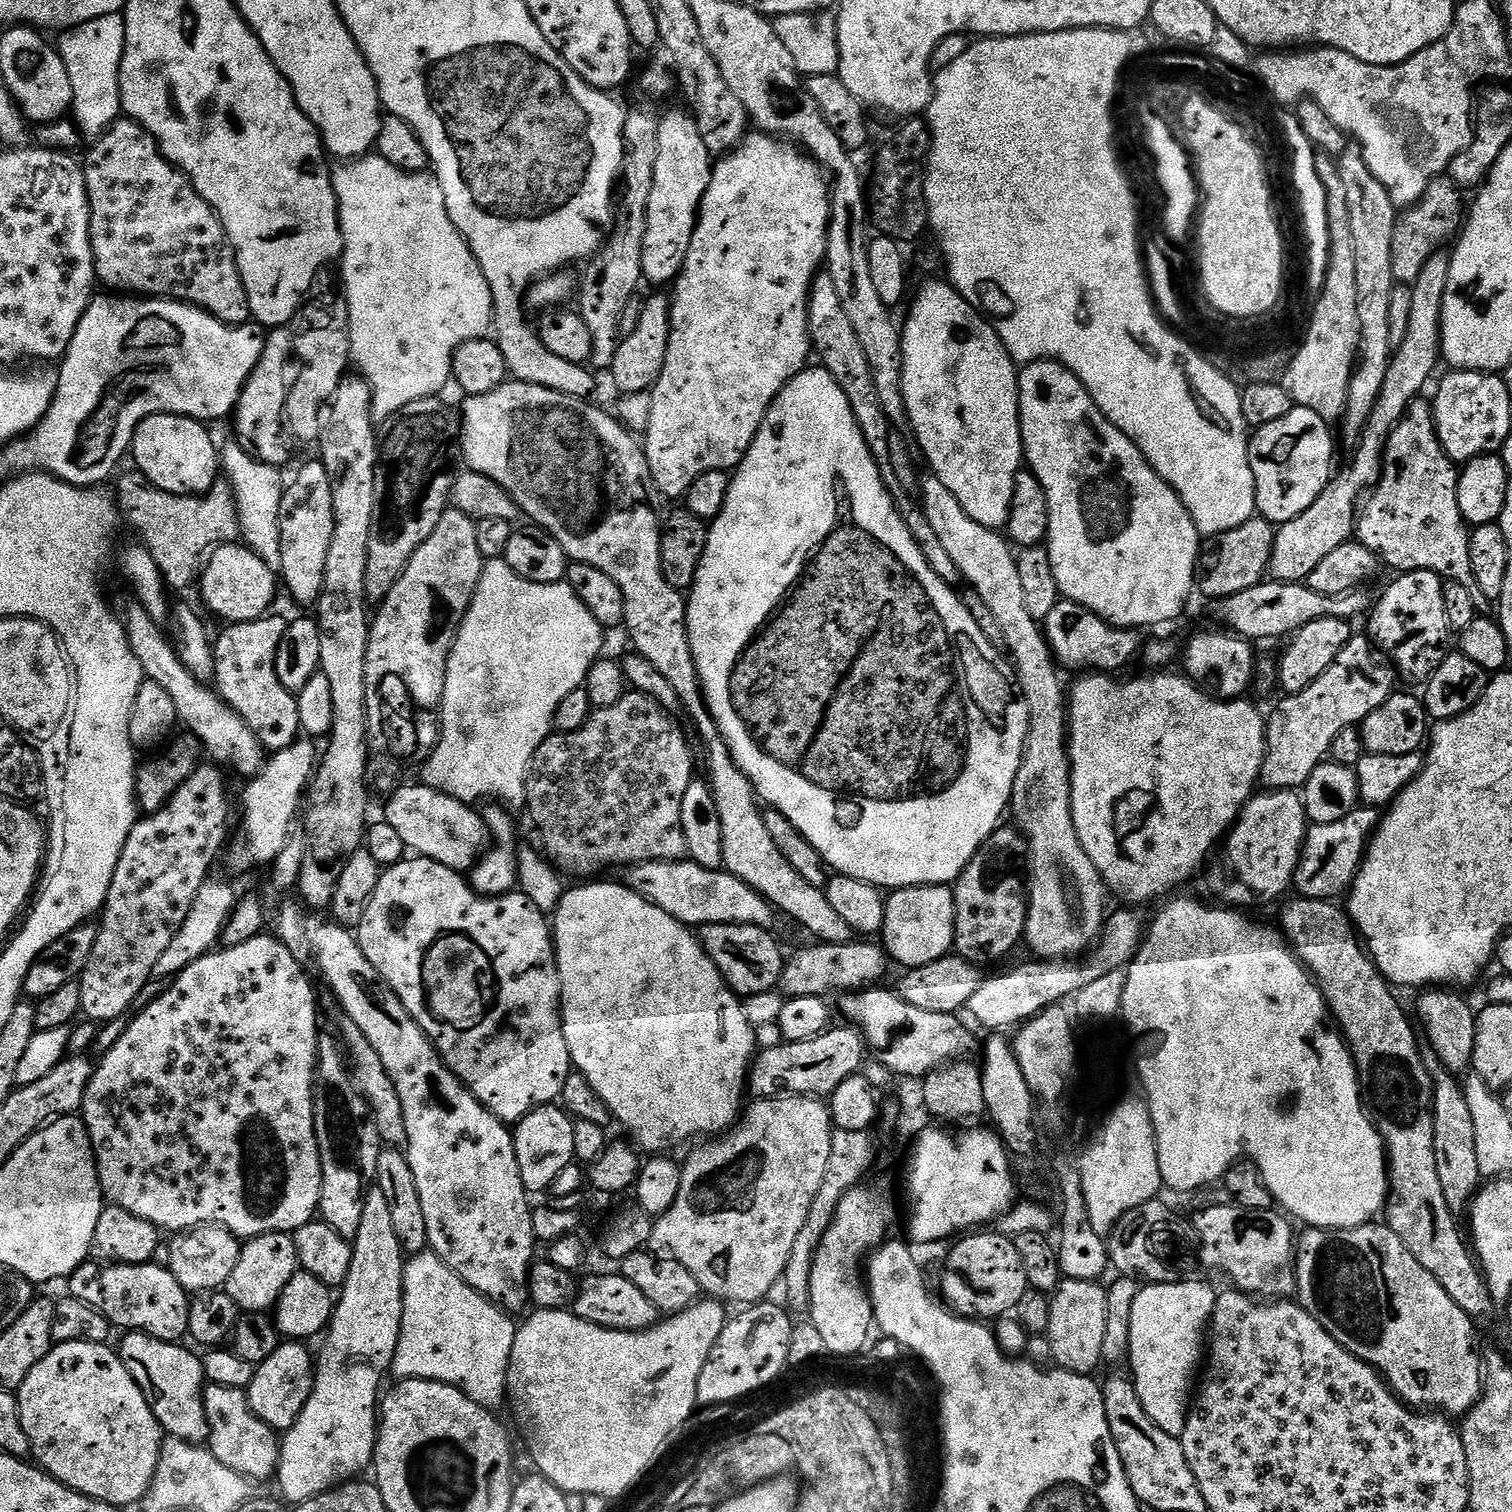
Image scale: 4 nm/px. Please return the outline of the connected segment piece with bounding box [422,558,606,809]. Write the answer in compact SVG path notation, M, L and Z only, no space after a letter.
M504 559L487 561L450 650L446 686L438 709L438 739L428 759L423 761L423 783L442 794L450 794L450 798L458 798L463 804L476 806L479 800L492 800L488 802L523 809L530 762L538 746L553 735L554 714L562 698L583 688L590 666L601 659L604 636L605 629L582 606L568 583L526 582L526 578L510 570Z

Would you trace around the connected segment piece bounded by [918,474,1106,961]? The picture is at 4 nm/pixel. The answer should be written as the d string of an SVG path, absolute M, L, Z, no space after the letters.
M931 474L925 476L925 480L923 477L918 484L918 499L924 509L926 518L930 518L930 526L938 533L938 539L942 542L943 548L950 554L950 559L958 566L961 577L968 584L967 587L971 591L976 592L978 598L982 598L982 602L986 602L986 606L990 606L990 610L998 622L998 627L1002 630L1002 638L1004 639L1003 647L1006 649L1007 655L1015 667L1016 682L1020 686L1020 693L1024 696L1024 701L1028 707L1028 733L1026 734L1026 742L1022 750L1022 762L1018 766L1018 774L1014 778L1012 799L1010 801L1010 816L1016 819L1014 821L1015 827L1019 829L1026 841L1026 868L1028 864L1028 876L1026 872L1028 917L1026 918L1022 940L1025 945L1028 943L1029 950L1036 955L1033 957L1040 960L1059 961L1065 958L1080 958L1095 945L1096 941L1100 938L1101 930L1104 929L1106 919L1106 911L1104 912L1104 892L1106 896L1106 885L1104 879L1100 877L1098 866L1094 866L1094 862L1090 862L1090 854L1086 854L1086 850L1078 838L1078 830L1074 826L1074 818L1072 817L1072 763L1068 757L1068 704L1066 703L1066 684L1064 688L1063 682L1060 681L1060 675L1062 675L1061 669L1056 663L1055 656L1052 655L1052 647L1048 645L1048 640L1044 636L1041 621L1039 619L1035 620L1032 617L1031 610L1028 609L1028 592L1024 589L1024 576L1020 573L1019 566L1016 565L1015 554L1012 553L1014 551L1013 545L997 529L987 528L978 522L974 522L974 518L970 518L970 514L966 514L966 510L962 510L958 498L954 498L954 494L950 494L950 490L946 490L946 486L942 486L942 482L936 476Z

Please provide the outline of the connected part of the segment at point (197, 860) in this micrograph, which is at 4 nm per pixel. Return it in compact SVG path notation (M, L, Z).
M201 763L164 807L137 819L126 838L126 846L122 846L106 902L98 916L94 950L90 950L90 962L86 962L78 981L82 990L80 1011L97 1025L104 1026L133 1011L132 1003L143 994L148 983L153 983L158 958L174 942L174 934L182 930L182 922L186 922L198 890L213 875L212 863L219 858L228 840L228 815L232 812L228 805L228 784L219 770L215 763Z

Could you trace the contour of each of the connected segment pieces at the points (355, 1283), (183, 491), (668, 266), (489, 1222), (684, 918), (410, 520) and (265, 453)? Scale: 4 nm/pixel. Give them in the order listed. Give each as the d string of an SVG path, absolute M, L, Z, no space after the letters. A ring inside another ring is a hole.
M369 1187L362 1204L362 1223L358 1225L358 1234L352 1245L350 1274L346 1274L346 1282L339 1289L338 1299L332 1309L332 1321L326 1329L328 1336L325 1348L314 1360L312 1393L302 1414L298 1414L294 1426L282 1436L280 1464L276 1468L275 1479L280 1480L279 1495L289 1505L305 1504L307 1500L359 1477L356 1475L367 1464L369 1467L373 1463L378 1435L380 1383L383 1382L384 1375L389 1375L402 1330L405 1263L406 1253L394 1231L386 1194L382 1194L380 1188Z
M159 412L153 416L147 416L136 428L130 449L131 459L136 459L135 467L143 476L150 478L150 482L154 482L154 486L179 496L202 496L209 492L213 484L217 483L218 469L222 464L221 457L218 455L218 444L216 448L211 434L204 428L207 427L201 421L189 416L179 416L169 412Z
M687 111L668 112L659 117L658 162L654 166L654 190L650 190L650 202L646 214L646 238L642 238L642 280L647 284L671 285L684 269L686 254L690 254L690 238L694 238L696 218L700 215L700 203L710 186L714 167L713 153L706 150L702 134L698 134L696 119Z
M303 903L284 904L280 908L280 913L276 916L275 935L290 950L290 954L294 954L294 958L299 961L305 959L308 948L316 955L316 964L320 967L320 972L324 975L324 980L328 983L330 991L336 995L336 1000L341 1004L343 1015L351 1018L354 1026L358 1026L358 1030L362 1030L362 1034L366 1034L366 1038L370 1042L370 1046L374 1046L378 1058L382 1058L382 1066L386 1066L386 1074L390 1074L390 1082L394 1082L394 1090L398 1090L398 1098L402 1100L402 1118L406 1118L406 1155L410 1162L410 1170L414 1170L414 1186L418 1186L418 1198L422 1198L422 1214L426 1218L426 1234L428 1235L428 1248L435 1252L436 1257L446 1266L450 1266L450 1270L454 1270L454 1274L458 1274L458 1278L462 1278L462 1282L466 1282L474 1290L478 1290L487 1300L491 1300L499 1308L503 1308L509 1314L517 1314L524 1307L529 1307L530 1297L528 1295L528 1273L531 1272L534 1263L536 1248L538 1249L538 1241L534 1230L532 1229L532 1208L528 1199L529 1193L526 1191L522 1182L522 1174L518 1166L518 1158L514 1154L514 1142L512 1141L512 1132L509 1125L500 1120L494 1114L490 1114L490 1110L486 1110L486 1106L482 1106L482 1102L478 1102L478 1098L474 1098L474 1094L468 1089L467 1084L461 1082L457 1076L448 1069L444 1064L443 1058L436 1053L436 1048L428 1040L428 1035L420 1029L418 1022L414 1022L414 1018L402 1006L400 996L395 992L388 983L378 974L378 970L374 970L374 966L370 966L370 958L366 958L366 954L362 954L362 946L359 939L349 929L343 928L341 924L333 922L331 919L325 918L323 915L313 914Z
M690 859L651 860L629 864L623 869L622 883L643 900L666 910L678 922L689 926L706 924L753 924L771 929L774 909L749 884L742 882L727 870L706 870Z
M439 395L427 396L426 398L422 398L421 400L415 400L414 402L410 402L410 406L402 406L402 410L398 410L393 414L393 416L389 416L387 420L383 421L382 427L378 432L378 459L376 462L376 477L374 478L374 522L370 522L370 554L366 558L366 594L368 595L369 601L372 602L382 602L389 594L390 590L394 590L394 586L398 582L398 578L402 573L406 570L406 566L410 562L410 558L412 555L416 553L418 550L418 546L422 546L422 542L426 542L426 538L430 538L430 534L434 534L434 526L438 526L438 518L442 518L442 514L449 507L450 497L452 495L452 482L456 479L458 472L457 469L452 469L455 466L456 460L458 464L458 441L460 438L460 426L462 423L461 417L458 415L457 409L456 412L451 408L450 405L447 404L446 401L440 400Z
M287 327L271 329L264 341L264 353L256 369L250 374L246 386L236 403L234 421L239 443L247 446L257 460L266 464L284 466L288 460L288 448L284 445L286 421L284 407L288 401L290 372L288 376L288 359L294 356L294 336Z

